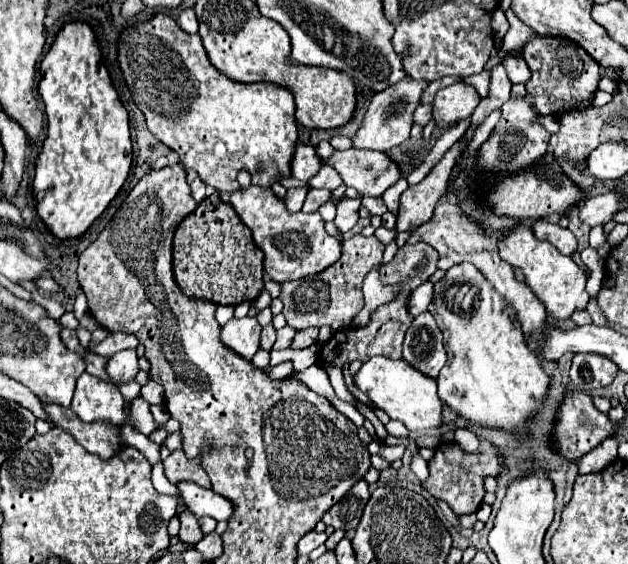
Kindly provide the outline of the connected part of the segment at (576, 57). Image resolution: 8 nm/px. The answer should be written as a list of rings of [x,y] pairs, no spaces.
[[[533,35],[523,47],[523,59],[531,69],[531,79],[525,87],[541,115],[561,115],[573,107],[591,107],[597,83],[601,79],[601,67],[579,45],[561,37]]]

